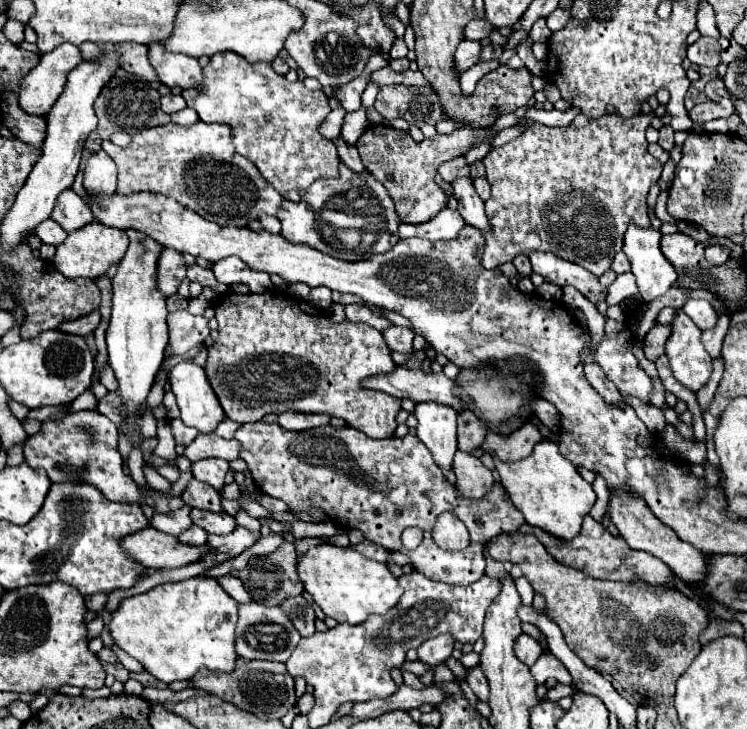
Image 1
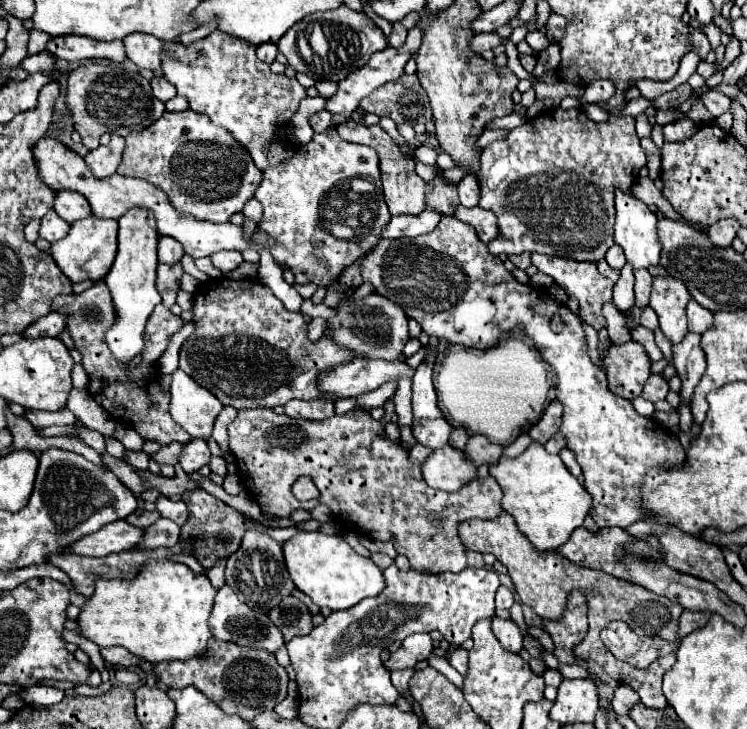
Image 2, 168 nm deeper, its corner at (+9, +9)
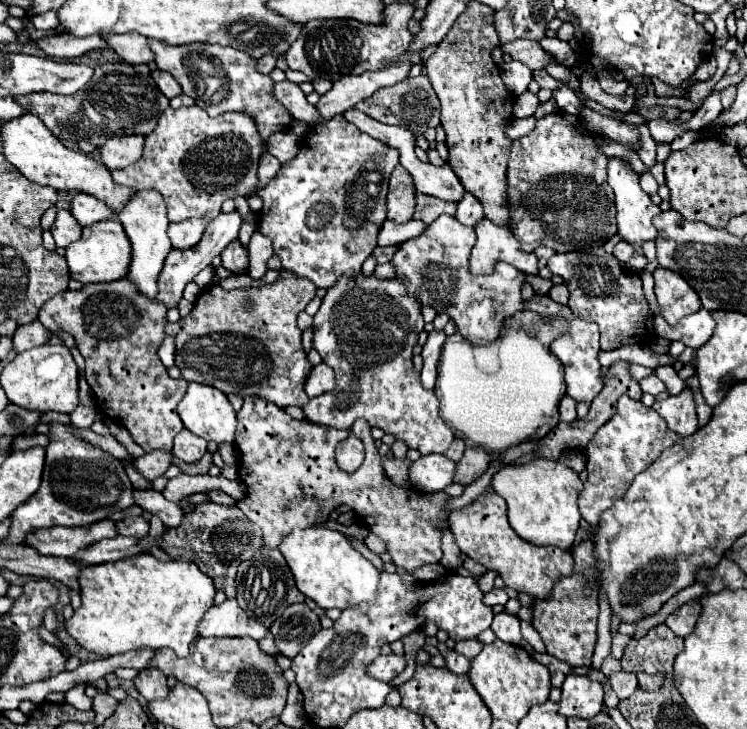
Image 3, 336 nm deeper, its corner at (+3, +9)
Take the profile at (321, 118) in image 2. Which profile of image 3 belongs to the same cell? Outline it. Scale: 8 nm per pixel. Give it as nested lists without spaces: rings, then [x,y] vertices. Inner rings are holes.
[[[283,80],[283,82],[277,82],[273,84],[273,90],[271,90],[273,98],[287,108],[287,112],[295,118],[295,120],[303,120],[307,124],[319,124],[319,114],[317,114],[317,108],[311,106],[305,98],[305,94],[301,92],[299,84],[293,84],[289,80]]]

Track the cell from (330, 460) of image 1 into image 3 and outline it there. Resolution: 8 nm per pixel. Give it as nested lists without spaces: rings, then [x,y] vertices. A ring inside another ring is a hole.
[[[245,396],[237,420],[239,430],[235,444],[239,450],[239,478],[247,488],[245,498],[239,500],[237,506],[249,520],[261,526],[267,548],[277,548],[293,528],[309,528],[325,522],[337,506],[347,504],[373,534],[387,542],[387,552],[397,568],[405,568],[411,574],[425,564],[441,560],[441,532],[435,524],[449,496],[443,492],[423,494],[395,486],[381,466],[371,428],[367,428],[363,420],[357,420],[351,430],[323,428],[307,420],[295,420],[283,408],[259,396]],[[347,434],[355,434],[365,444],[365,460],[353,474],[339,470],[333,458],[335,446],[345,440]]]

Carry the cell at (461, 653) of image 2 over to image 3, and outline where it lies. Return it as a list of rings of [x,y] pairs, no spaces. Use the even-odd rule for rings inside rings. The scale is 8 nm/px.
[[[471,638],[471,640],[459,640],[459,642],[455,644],[455,650],[457,650],[459,654],[467,656],[469,660],[475,658],[475,656],[481,652],[481,648],[483,648],[483,642],[477,640],[477,638]]]

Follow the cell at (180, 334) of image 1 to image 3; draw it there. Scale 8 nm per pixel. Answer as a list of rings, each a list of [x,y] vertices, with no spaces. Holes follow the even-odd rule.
[[[127,278],[115,280],[115,282],[105,282],[105,284],[85,284],[81,290],[71,292],[59,292],[47,304],[43,304],[39,312],[39,322],[51,330],[63,330],[69,332],[75,338],[75,344],[79,352],[85,358],[85,378],[87,384],[91,386],[99,410],[111,418],[123,424],[131,438],[145,450],[165,450],[169,452],[173,448],[173,438],[179,430],[183,430],[181,418],[177,414],[177,404],[187,392],[187,380],[173,380],[167,374],[167,368],[161,364],[157,358],[157,348],[165,338],[165,314],[167,308],[159,304],[157,300],[151,300],[143,296],[135,284],[131,284]]]

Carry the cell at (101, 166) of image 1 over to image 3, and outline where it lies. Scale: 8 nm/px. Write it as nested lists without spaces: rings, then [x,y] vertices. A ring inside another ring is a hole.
[[[139,134],[111,138],[111,140],[107,140],[107,144],[103,148],[99,148],[101,160],[111,170],[125,168],[141,158],[143,142],[145,142],[145,136],[139,136]]]

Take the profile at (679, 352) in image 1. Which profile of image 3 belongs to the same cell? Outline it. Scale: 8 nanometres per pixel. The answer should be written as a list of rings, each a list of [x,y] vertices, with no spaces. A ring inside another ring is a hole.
[[[657,266],[653,272],[653,278],[655,278],[655,298],[659,304],[661,316],[671,326],[675,326],[683,316],[693,314],[701,308],[699,296],[677,272]]]

